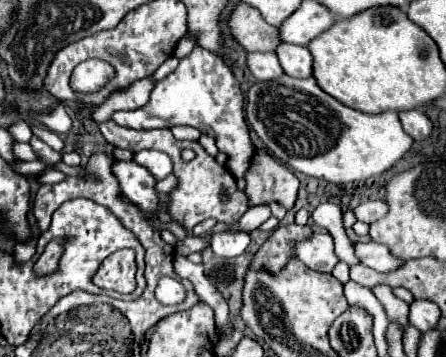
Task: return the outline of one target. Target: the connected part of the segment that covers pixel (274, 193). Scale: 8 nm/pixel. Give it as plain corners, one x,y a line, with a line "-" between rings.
258,149
254,169
250,169
244,179
250,207
270,203
280,203
286,211
294,207
298,197
298,177
262,149

